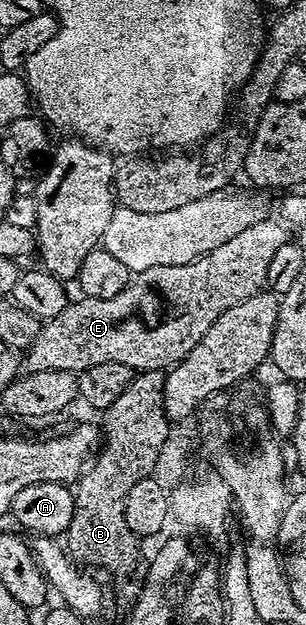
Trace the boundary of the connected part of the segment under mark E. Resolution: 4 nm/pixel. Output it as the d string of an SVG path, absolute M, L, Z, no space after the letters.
M262 219L243 227L239 235L231 235L227 243L219 243L209 253L196 257L186 265L156 265L147 271L136 274L125 289L111 299L82 296L81 301L70 300L69 305L59 311L59 315L48 318L42 324L39 335L30 349L24 350L21 369L27 373L35 371L63 371L71 369L80 371L94 367L99 363L123 363L134 371L146 369L164 370L172 367L182 357L191 352L203 335L231 307L251 299L251 295L262 292L266 288L265 276L267 267L271 267L271 258L279 251L279 247L290 244L290 226L284 220L268 221Z

